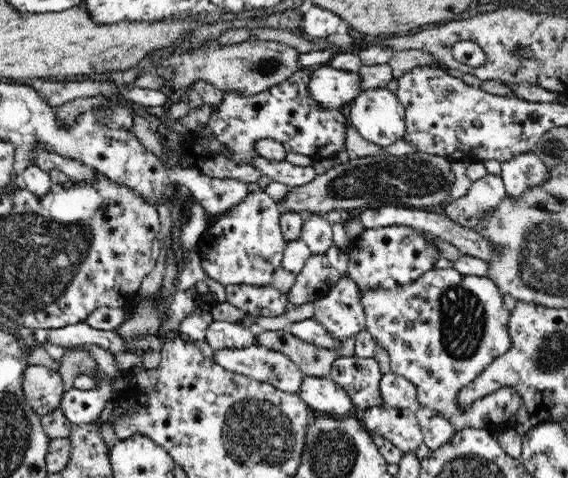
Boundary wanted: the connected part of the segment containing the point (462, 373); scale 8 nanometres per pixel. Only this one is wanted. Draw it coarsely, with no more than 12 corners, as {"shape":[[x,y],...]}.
{"shape":[[425,272],[361,296],[417,404],[455,431],[508,431],[515,386],[457,407],[513,346],[489,277]]}

